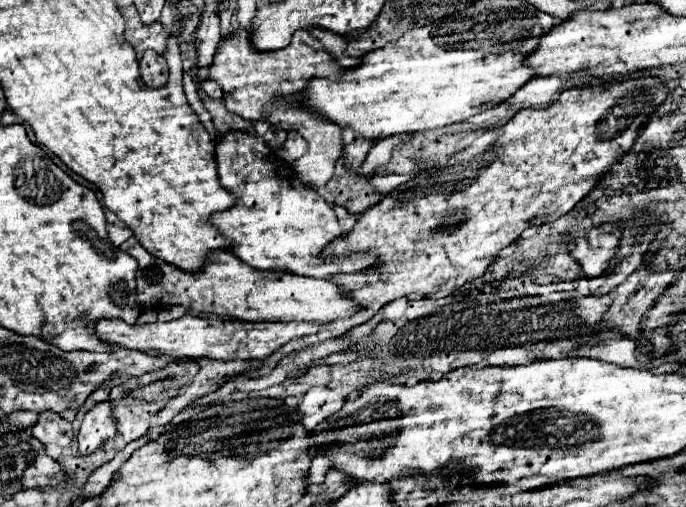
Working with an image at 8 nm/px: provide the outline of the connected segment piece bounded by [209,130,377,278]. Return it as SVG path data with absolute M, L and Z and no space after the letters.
M241 130L223 134L215 142L215 160L219 182L235 196L235 206L231 210L213 212L209 224L231 242L227 250L245 264L259 270L287 270L313 278L327 278L337 272L361 272L375 266L375 254L355 254L333 260L319 258L319 252L343 234L337 216L325 198L317 190L307 188L291 166L273 154L261 136Z

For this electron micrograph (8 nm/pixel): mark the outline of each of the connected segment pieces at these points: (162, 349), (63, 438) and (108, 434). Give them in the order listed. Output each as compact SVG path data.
M191 314L171 322L153 322L153 324L127 324L123 320L101 318L95 322L95 334L99 340L109 342L119 348L151 352L151 356L173 356L173 358L215 358L215 360L265 360L277 348L289 340L319 332L315 322L239 322L239 320L203 320Z
M39 412L39 420L31 426L31 434L43 444L53 442L59 446L69 446L73 438L71 422L57 412Z
M103 400L85 414L79 434L77 434L79 454L95 452L107 438L113 438L117 434L117 422L113 418L113 408L115 404L111 400Z

